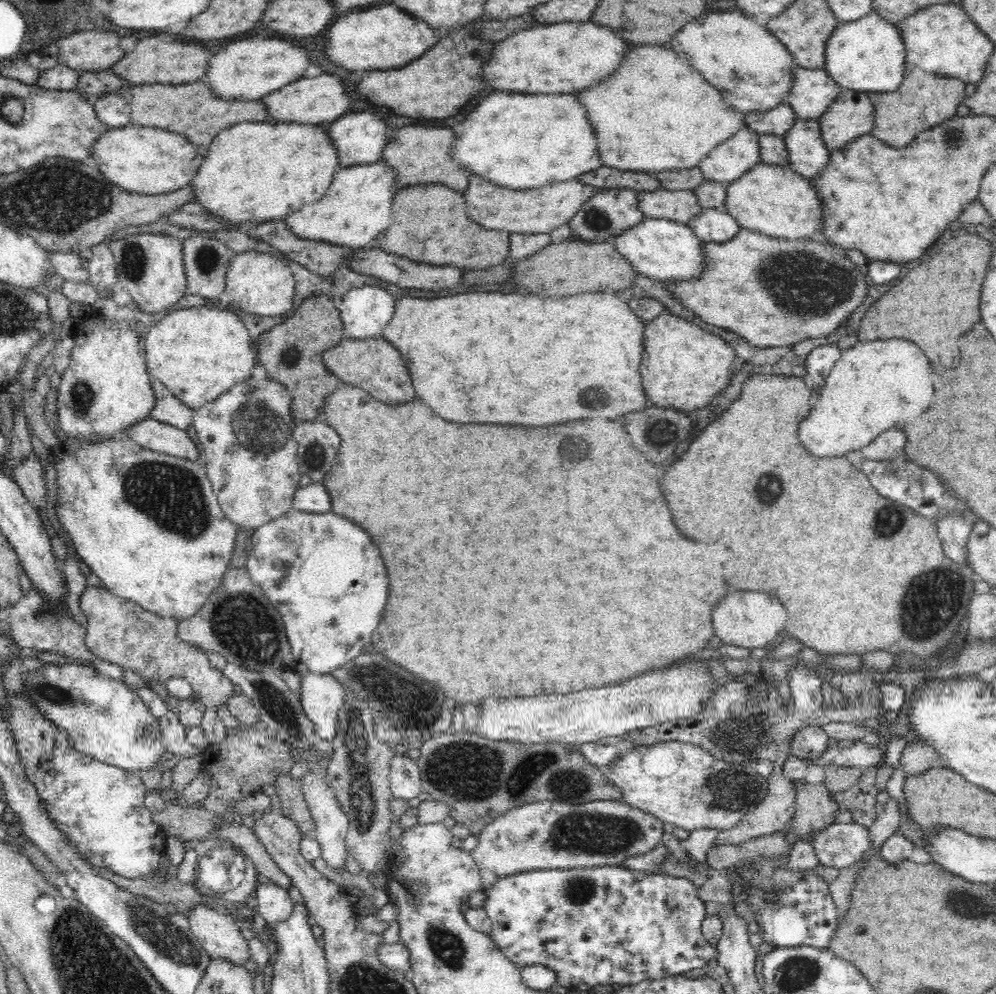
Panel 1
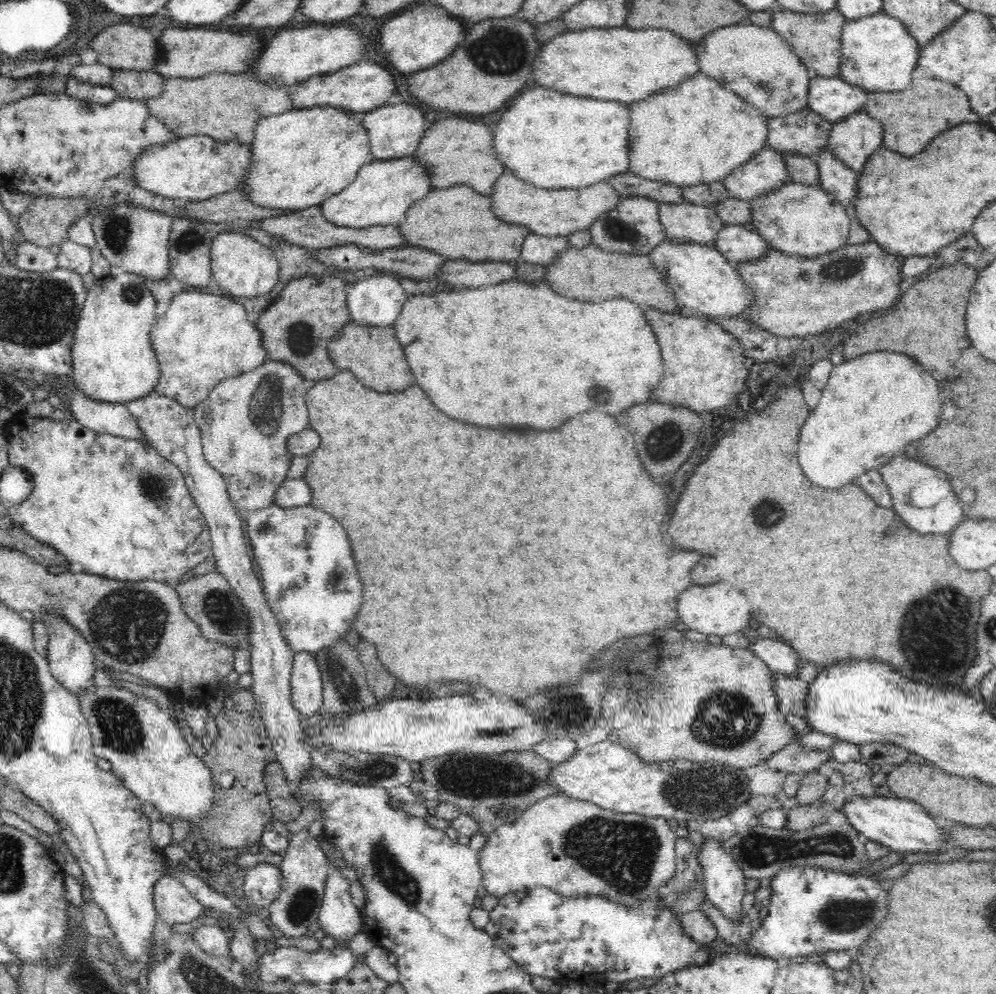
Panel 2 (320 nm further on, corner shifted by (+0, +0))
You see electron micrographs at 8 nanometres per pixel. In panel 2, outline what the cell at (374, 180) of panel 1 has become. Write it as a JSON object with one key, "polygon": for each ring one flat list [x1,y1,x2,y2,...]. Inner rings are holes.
{"polygon":[[402,157,394,160,363,164,356,178,344,190,338,191,319,205,323,218,338,227,367,230,376,226,398,226,406,210,430,192,428,174,414,158]]}

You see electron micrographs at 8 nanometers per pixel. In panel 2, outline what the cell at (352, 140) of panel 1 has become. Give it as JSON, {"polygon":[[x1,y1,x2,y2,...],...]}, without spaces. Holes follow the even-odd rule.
{"polygon":[[410,104,379,106,365,114,362,126,366,131,367,144,370,147,370,159,392,160,392,158,410,156,416,150,424,134,424,116,416,106]]}

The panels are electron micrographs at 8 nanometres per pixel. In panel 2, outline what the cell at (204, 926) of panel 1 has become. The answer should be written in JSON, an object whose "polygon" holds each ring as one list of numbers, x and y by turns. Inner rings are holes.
{"polygon":[[170,874,162,876,160,880,158,880,155,892,154,892,154,902,155,902,155,909,157,912,158,919,163,922,164,924,198,924,202,922,207,922,206,917,206,907,202,905,202,903,194,897,192,893,174,876]]}

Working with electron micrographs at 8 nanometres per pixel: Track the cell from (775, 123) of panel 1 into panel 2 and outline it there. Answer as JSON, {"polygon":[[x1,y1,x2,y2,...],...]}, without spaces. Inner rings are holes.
{"polygon":[[808,108,766,121,765,144,783,154,814,157,826,146,832,124]]}

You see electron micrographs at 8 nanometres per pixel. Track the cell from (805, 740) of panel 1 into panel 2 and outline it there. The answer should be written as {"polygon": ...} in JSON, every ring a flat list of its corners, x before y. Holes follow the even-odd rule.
{"polygon":[[774,672,774,676,776,676,774,688,780,698,780,712,785,717,793,715,806,720,809,716,808,683,778,672]]}

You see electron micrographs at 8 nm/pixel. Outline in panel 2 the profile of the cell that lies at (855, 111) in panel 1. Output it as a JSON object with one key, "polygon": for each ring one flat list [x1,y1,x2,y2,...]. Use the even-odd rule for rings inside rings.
{"polygon":[[862,108,831,126,826,146,859,173,870,154,882,146,882,138,882,123]]}

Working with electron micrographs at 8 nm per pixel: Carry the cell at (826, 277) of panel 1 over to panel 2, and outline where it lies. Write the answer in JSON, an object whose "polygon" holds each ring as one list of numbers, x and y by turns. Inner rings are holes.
{"polygon":[[871,240,860,245,844,245,816,258,804,258,769,247,761,257,739,262,735,266,739,278,742,279,743,285,747,286,751,297,750,306,746,307,738,317,743,321,753,322,778,338,803,340,809,337,808,334,819,335,820,332,831,332,852,321,852,318,856,318,858,314,892,306,892,302,898,298,900,280,896,280,896,262,900,260,904,259,884,254,880,245]]}

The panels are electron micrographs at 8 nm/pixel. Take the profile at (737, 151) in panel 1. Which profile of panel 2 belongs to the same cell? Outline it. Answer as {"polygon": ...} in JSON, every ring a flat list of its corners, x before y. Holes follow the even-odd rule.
{"polygon":[[764,145,721,181,729,197,752,200,788,181,783,153]]}

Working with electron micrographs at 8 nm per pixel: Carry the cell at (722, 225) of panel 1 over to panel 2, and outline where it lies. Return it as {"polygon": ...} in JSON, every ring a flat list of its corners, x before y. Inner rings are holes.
{"polygon":[[740,224,724,225,714,245,732,266,761,257,769,248,756,231]]}

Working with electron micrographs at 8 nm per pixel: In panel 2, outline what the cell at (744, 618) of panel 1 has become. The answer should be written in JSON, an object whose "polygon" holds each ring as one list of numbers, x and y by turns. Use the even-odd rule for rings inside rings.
{"polygon":[[726,582,708,586,690,586,678,598,678,618,690,630,697,630,710,636,728,636,744,632,753,619,751,602,748,597]]}

